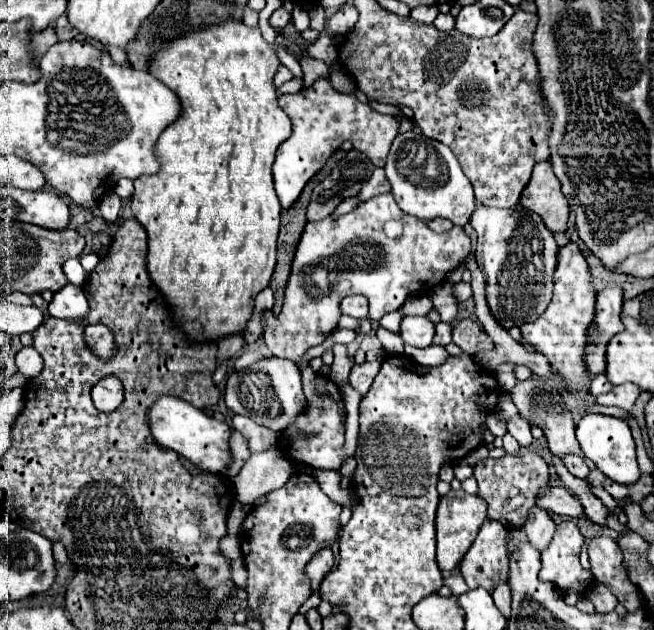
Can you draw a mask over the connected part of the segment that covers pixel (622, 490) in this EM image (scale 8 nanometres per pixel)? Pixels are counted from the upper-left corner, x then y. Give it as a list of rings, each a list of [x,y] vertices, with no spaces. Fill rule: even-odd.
[[[605,480],[605,490],[615,498],[615,500],[621,500],[627,496],[627,488],[623,484],[617,484],[613,480]]]

